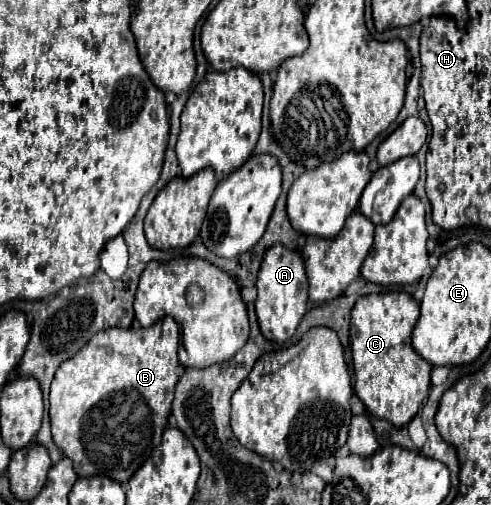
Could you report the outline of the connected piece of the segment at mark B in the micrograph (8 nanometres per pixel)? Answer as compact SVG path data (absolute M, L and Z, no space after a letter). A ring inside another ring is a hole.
M163 317L151 327L109 327L95 333L87 347L61 363L51 383L49 395L49 417L51 433L55 445L73 461L75 473L79 477L103 475L121 485L149 459L153 449L161 443L161 435L167 427L171 415L171 401L175 385L179 381L177 367L177 347L179 347L179 327L171 317Z

